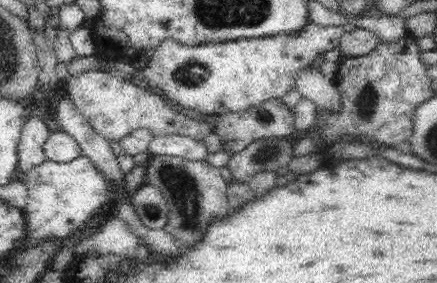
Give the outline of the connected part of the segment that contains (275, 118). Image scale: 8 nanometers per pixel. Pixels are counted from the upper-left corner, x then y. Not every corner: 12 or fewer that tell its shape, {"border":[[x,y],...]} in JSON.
{"border":[[281,99],[216,117],[222,149],[232,155],[296,127]]}

